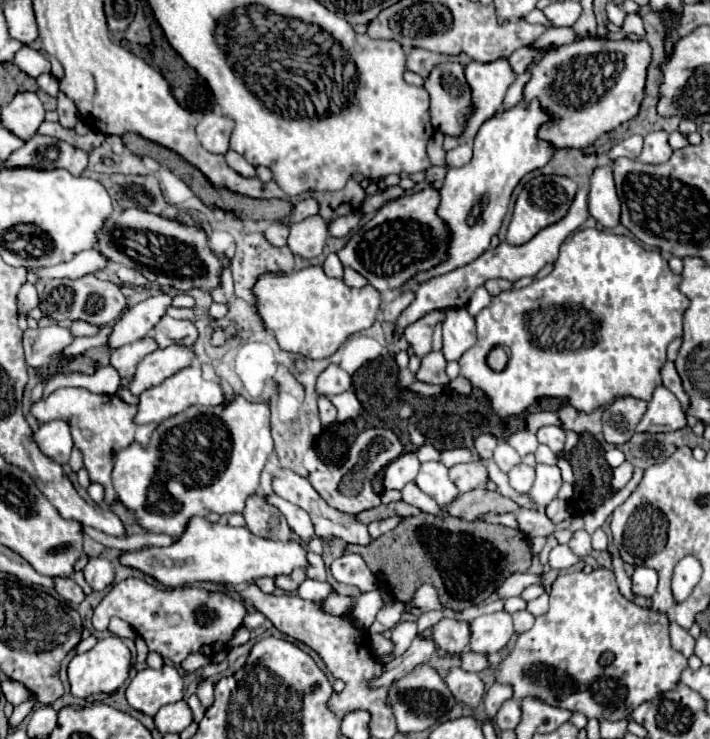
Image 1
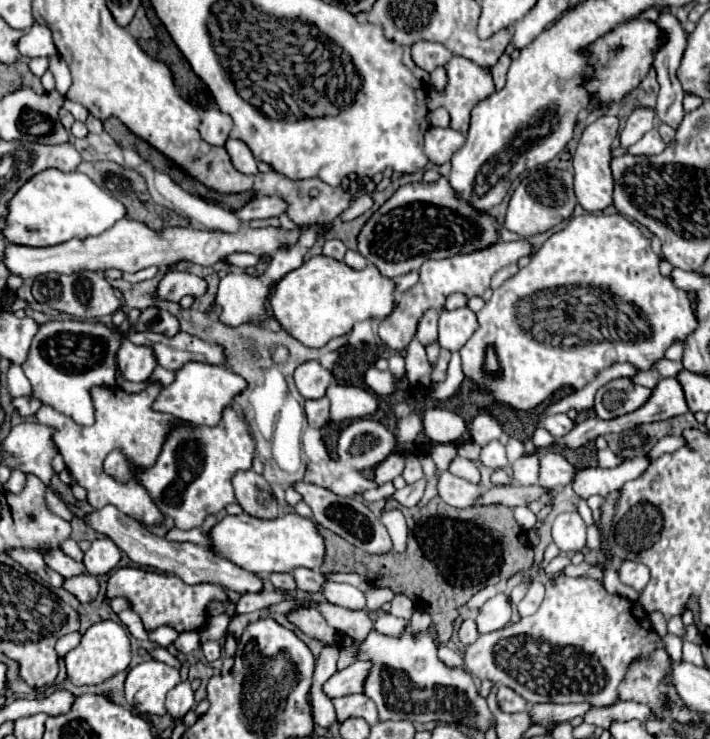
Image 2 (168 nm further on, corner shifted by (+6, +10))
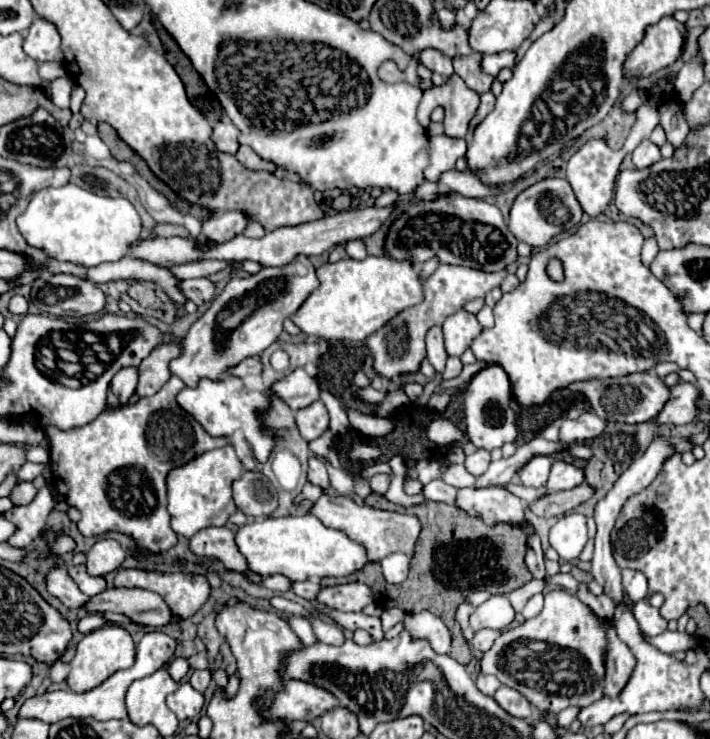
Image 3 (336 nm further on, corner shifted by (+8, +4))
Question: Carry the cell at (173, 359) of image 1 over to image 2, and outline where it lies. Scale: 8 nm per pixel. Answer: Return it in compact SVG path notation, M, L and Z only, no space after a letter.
M128 340L122 342L118 352L118 366L126 380L130 382L144 382L150 378L158 360L154 360L154 350L146 346L136 346Z

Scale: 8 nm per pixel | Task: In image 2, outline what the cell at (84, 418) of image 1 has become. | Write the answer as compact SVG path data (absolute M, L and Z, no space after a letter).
M160 384L148 386L146 390L142 390L138 394L128 394L118 386L90 388L90 396L92 396L94 410L96 410L96 422L92 426L80 426L66 414L56 412L54 408L50 408L46 404L40 406L40 410L36 414L38 422L56 428L54 442L58 446L58 452L64 456L64 462L66 462L70 474L78 480L80 486L84 486L88 490L88 502L92 508L98 510L106 504L114 504L120 512L124 512L126 516L130 516L138 522L160 524L162 514L158 512L158 508L154 508L154 502L150 500L148 492L138 482L130 480L130 484L118 484L110 476L106 476L104 468L102 468L104 458L114 448L120 448L138 466L154 464L154 460L162 448L162 440L166 440L166 432L170 432L170 428L178 422L178 418L174 418L174 416L166 416L162 412L152 410L152 402L156 400L160 390L162 390Z

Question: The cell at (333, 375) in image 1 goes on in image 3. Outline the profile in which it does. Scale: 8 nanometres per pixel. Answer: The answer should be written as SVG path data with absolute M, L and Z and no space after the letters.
M296 368L288 376L276 380L270 386L270 394L284 400L292 410L306 408L320 398L318 384L304 372L304 368Z

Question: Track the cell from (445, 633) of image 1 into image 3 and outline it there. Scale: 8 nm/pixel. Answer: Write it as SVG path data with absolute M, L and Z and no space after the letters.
M480 630L480 632L476 632L476 634L474 634L472 648L486 652L486 650L490 650L490 648L492 648L494 640L496 640L500 634L502 634L500 630Z

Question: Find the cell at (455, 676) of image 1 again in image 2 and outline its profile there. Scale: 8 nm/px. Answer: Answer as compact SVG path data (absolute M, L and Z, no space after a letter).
M440 646L438 648L438 658L450 666L450 668L462 668L464 666L464 660L462 660L462 654L458 654L456 650L452 650L450 646Z

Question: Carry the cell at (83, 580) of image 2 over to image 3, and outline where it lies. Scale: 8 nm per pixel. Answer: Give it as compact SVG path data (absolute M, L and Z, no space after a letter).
M110 588L104 590L104 594L98 594L88 602L88 612L118 612L128 616L134 624L142 624L148 628L162 628L170 624L172 612L162 596L148 592L148 590L136 590L136 588Z

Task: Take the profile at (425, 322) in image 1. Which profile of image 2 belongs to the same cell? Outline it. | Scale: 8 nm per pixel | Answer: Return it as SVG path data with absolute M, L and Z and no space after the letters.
M426 310L418 322L418 328L416 328L416 338L426 346L430 342L434 342L438 338L438 330L436 330L436 324L438 324L438 310Z

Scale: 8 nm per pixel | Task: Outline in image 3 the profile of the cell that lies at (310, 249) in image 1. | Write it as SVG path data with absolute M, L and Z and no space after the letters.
M306 256L296 258L284 268L262 268L258 274L232 278L182 338L182 352L170 362L170 372L188 388L196 388L202 378L222 380L230 368L246 358L260 356L270 344L278 342L284 330L282 322L302 306L316 286L316 268Z

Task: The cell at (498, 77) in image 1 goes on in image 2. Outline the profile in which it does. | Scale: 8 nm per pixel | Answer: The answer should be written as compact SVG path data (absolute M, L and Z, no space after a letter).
M454 56L448 64L446 64L446 70L448 70L448 86L444 88L444 92L428 92L428 98L426 98L426 104L430 110L438 108L438 106L444 106L448 112L450 112L450 126L456 130L456 132L462 132L466 134L468 132L468 122L470 122L470 110L480 102L484 100L486 96L490 96L494 92L494 82L492 82L492 72L490 68L486 66L480 66L480 64L474 64L472 60L464 58L464 56Z

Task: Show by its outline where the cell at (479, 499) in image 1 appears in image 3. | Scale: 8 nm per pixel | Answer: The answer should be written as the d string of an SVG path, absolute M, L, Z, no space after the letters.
M580 484L572 490L564 490L564 492L554 492L548 494L544 498L540 498L538 502L534 502L530 508L536 516L560 516L566 514L570 510L574 510L578 504L586 502L588 498L592 498L596 492L594 486L590 484Z

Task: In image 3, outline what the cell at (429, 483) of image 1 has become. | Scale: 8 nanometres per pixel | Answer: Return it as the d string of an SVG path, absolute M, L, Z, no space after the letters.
M490 486L480 490L464 488L458 494L456 506L460 506L470 516L480 518L486 526L524 522L522 500L508 492L504 486Z

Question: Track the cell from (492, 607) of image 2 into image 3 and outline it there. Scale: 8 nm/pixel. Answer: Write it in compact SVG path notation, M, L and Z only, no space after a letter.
M490 596L484 604L476 608L476 612L470 616L470 626L474 632L482 628L502 630L514 620L514 608L508 602L506 596Z

